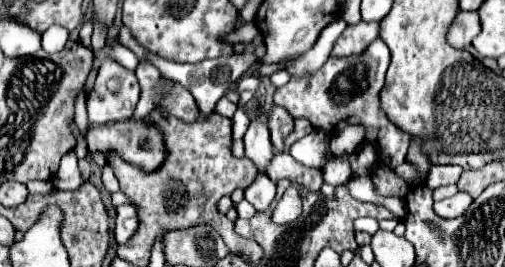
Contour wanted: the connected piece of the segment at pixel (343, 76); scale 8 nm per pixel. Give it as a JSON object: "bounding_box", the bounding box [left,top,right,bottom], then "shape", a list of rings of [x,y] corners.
{"bounding_box":[275,40,411,170],"shape":[[[375,40],[371,48],[367,48],[359,56],[351,58],[329,58],[325,66],[307,76],[307,78],[291,78],[285,86],[275,90],[275,104],[283,106],[291,112],[293,118],[305,118],[313,126],[321,130],[333,132],[339,124],[359,124],[365,128],[365,142],[377,148],[377,162],[379,166],[387,166],[395,170],[399,164],[405,162],[407,148],[411,144],[409,134],[401,132],[387,120],[385,114],[379,110],[379,92],[385,82],[385,72],[389,66],[389,48],[383,40]]]}

